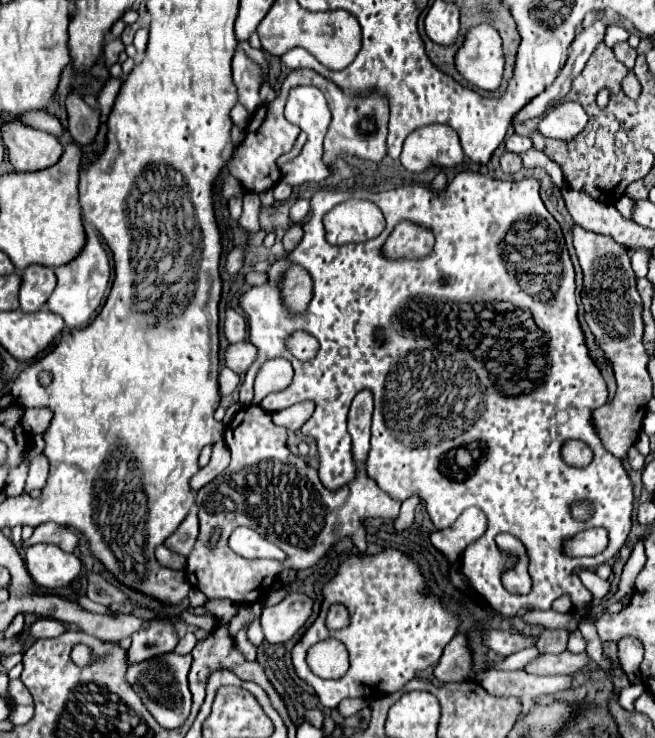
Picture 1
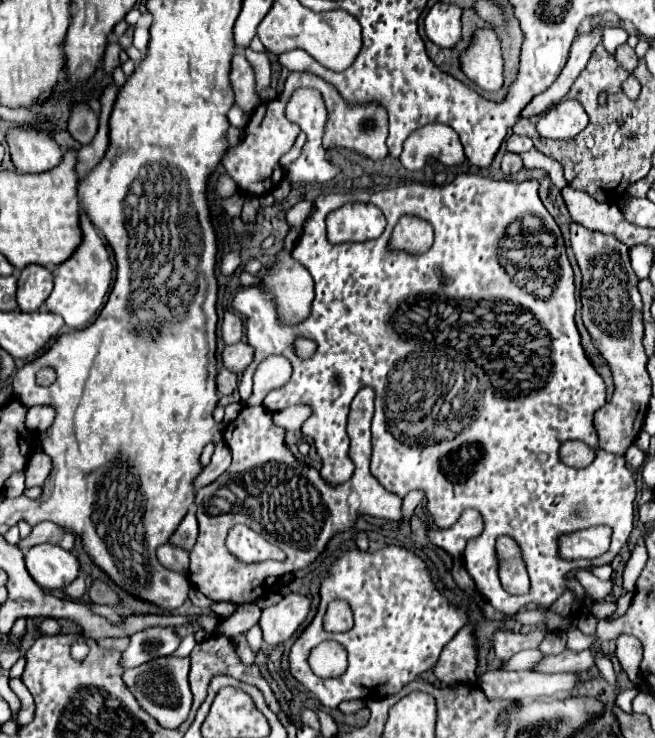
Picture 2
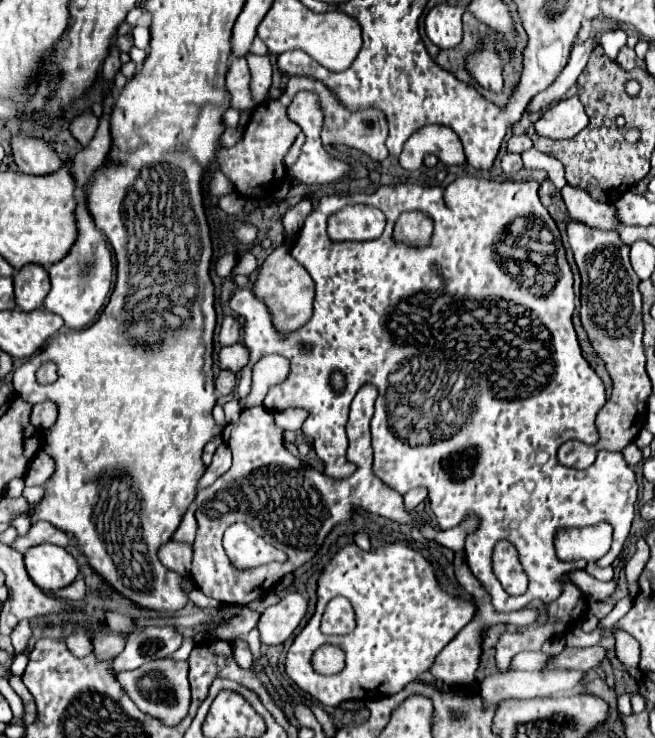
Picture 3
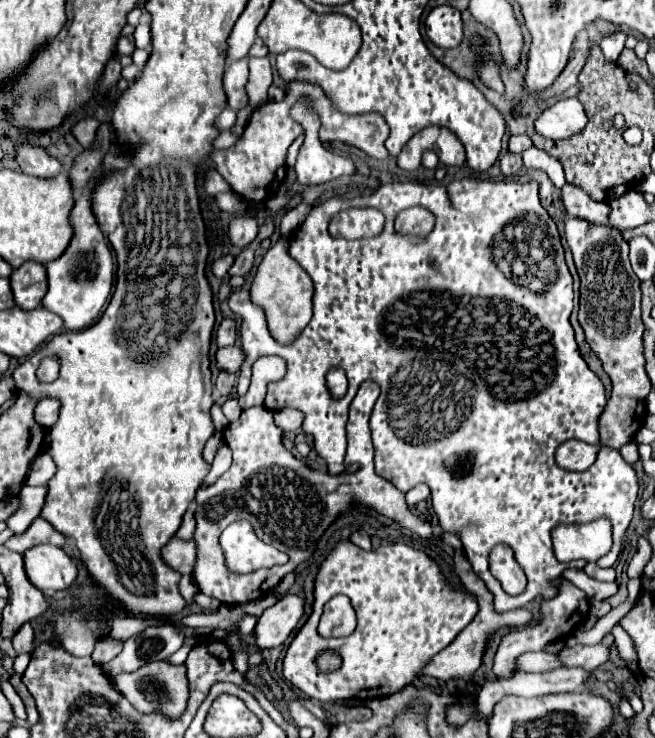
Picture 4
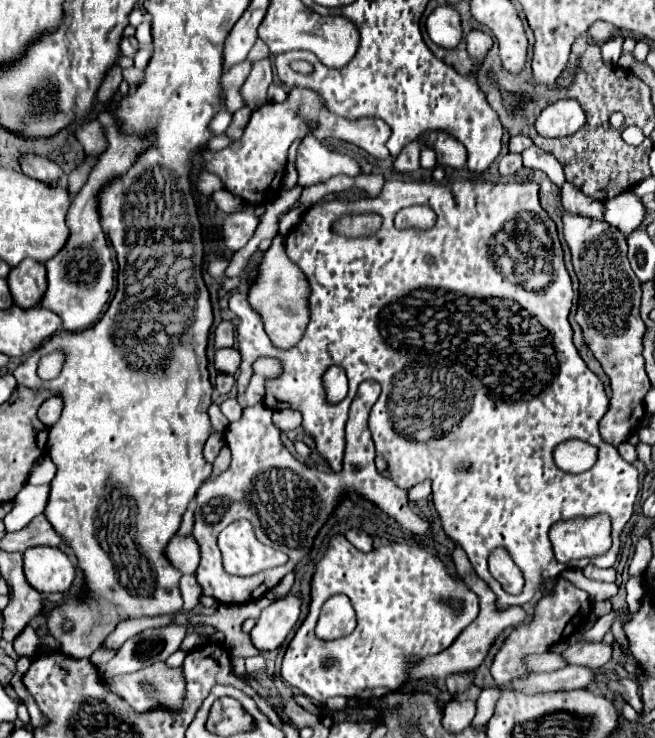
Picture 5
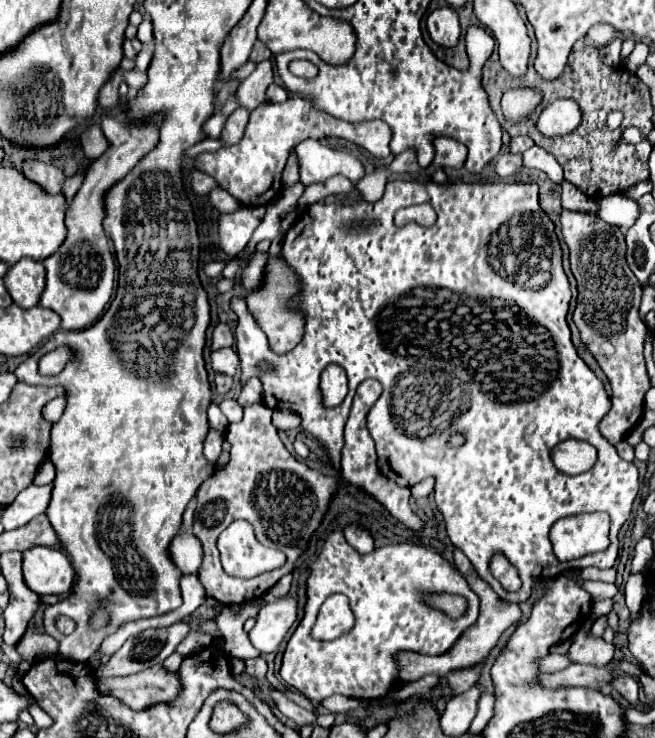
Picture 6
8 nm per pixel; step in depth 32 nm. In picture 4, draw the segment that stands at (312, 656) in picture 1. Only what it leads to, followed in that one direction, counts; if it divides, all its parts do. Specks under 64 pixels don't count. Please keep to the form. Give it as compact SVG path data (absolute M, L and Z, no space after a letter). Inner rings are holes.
M324 652L320 658L318 658L318 668L328 672L328 670L334 670L340 666L340 658L334 654L334 652Z

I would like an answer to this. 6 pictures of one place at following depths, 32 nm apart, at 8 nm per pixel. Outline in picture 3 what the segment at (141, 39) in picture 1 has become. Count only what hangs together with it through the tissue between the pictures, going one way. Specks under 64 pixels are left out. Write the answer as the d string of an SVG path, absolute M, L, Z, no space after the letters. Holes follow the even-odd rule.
M136 26L132 30L134 46L147 51L150 43L150 29L148 27Z

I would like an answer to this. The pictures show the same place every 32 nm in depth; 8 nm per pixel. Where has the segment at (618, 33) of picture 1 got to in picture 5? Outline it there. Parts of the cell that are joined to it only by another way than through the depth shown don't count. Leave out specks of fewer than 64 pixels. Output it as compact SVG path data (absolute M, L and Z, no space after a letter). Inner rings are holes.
M616 36L616 38L612 38L612 40L608 40L608 42L604 42L600 46L602 58L604 58L606 64L612 64L612 66L618 64L618 58L622 54L622 42L624 42L624 38L622 36Z

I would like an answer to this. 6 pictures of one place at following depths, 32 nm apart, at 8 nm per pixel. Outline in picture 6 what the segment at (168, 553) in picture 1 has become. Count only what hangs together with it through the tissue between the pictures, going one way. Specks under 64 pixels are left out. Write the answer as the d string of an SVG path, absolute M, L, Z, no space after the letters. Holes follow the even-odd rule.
M180 532L170 544L170 556L182 574L196 574L202 564L204 550L194 534Z

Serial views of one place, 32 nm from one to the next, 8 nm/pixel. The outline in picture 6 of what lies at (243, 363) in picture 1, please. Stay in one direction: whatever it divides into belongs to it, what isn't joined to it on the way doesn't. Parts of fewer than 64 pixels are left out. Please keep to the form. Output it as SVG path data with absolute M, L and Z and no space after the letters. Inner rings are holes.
M224 348L224 350L216 350L212 352L212 370L218 374L226 374L226 376L234 376L238 366L238 354L232 348Z

